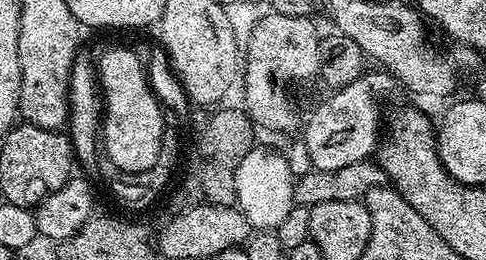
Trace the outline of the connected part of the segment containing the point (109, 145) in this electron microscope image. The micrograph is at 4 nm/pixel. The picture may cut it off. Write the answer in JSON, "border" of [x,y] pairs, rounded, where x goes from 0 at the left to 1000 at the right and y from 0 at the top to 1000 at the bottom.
{"border":[[[230,181],[214,215],[204,215],[202,227],[202,269],[204,269],[204,319],[206,342],[212,350],[212,477],[210,477],[210,581],[218,600],[222,592],[220,623],[233,642],[241,642],[245,658],[257,658],[259,665],[292,665],[292,650],[309,650],[309,635],[317,635],[317,619],[325,619],[325,588],[329,585],[329,562],[333,558],[333,527],[337,523],[337,496],[342,485],[340,415],[331,408],[327,385],[313,342],[311,323],[305,308],[305,277],[300,269],[298,231],[286,227],[276,200],[263,181]]]}

